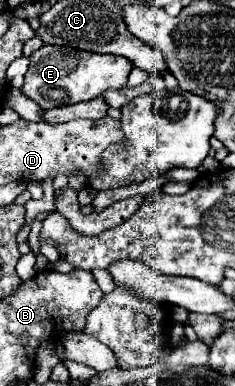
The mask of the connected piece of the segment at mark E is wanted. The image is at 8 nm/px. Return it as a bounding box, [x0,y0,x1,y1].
[22,46,132,110]

